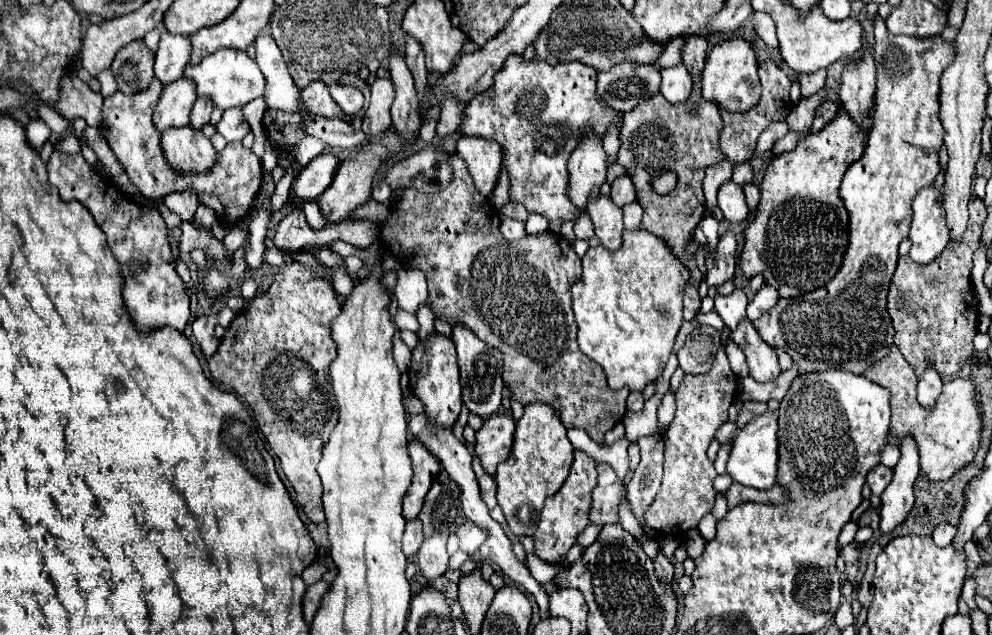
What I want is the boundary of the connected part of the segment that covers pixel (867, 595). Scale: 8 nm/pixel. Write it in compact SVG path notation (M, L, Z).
M875 557L869 558L867 570L860 582L860 588L858 588L858 602L862 604L862 608L868 608L872 598L874 598L874 584L873 577L875 574Z

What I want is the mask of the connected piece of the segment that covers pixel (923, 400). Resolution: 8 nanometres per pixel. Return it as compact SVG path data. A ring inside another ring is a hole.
M926 368L922 372L922 376L918 376L918 400L924 408L934 406L934 400L938 396L938 392L942 392L942 380L938 376L938 372L934 368Z

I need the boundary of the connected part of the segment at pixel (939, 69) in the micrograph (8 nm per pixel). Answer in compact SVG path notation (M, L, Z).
M876 14L874 18L874 62L876 62L876 96L874 96L874 112L872 112L872 130L868 134L868 146L862 154L862 158L858 162L852 164L852 168L846 172L842 184L840 184L840 198L848 210L848 216L850 216L850 244L844 252L844 258L842 258L842 266L840 270L836 272L836 276L824 284L822 288L816 288L814 292L806 292L802 296L796 296L796 298L780 298L774 308L770 308L770 312L764 312L762 318L754 320L754 326L758 328L762 340L766 344L770 344L774 350L784 350L792 356L794 364L798 366L798 374L806 374L806 372L826 372L826 370L846 370L846 372L852 372L852 374L862 374L866 368L870 368L874 362L878 362L880 358L884 358L888 352L890 352L890 346L892 346L892 336L894 336L894 328L892 328L892 320L886 312L886 296L888 296L888 286L890 286L890 278L896 270L896 260L898 260L898 244L908 236L908 226L910 226L910 220L912 220L912 200L914 196L934 184L936 176L938 176L938 150L942 146L942 124L940 124L940 118L938 118L938 80L946 68L946 64L950 64L950 56L954 56L954 48L950 42L944 42L940 36L938 40L910 40L906 36L894 36L886 30L884 21L880 18L880 14Z

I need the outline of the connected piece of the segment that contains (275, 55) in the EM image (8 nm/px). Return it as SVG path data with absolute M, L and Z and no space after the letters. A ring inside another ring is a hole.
M260 34L254 42L256 46L256 62L266 76L266 106L274 110L298 112L300 110L300 94L298 88L288 74L288 68L282 60L280 48L276 46L270 34Z

